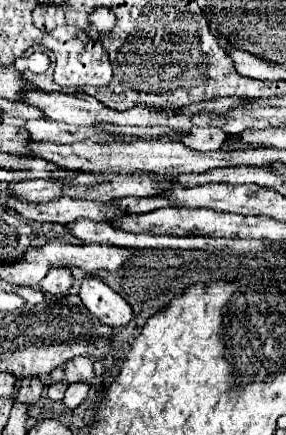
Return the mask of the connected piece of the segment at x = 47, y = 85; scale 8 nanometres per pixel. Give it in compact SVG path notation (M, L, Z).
M46 51L46 53L50 58L51 68L49 68L47 72L43 72L43 74L34 74L28 69L25 69L22 72L23 76L27 80L33 80L33 84L37 84L39 88L43 88L43 90L47 90L47 92L61 92L61 86L55 84L55 80L53 80L53 72L55 68L54 54L51 51Z

